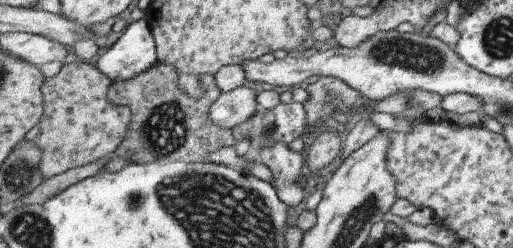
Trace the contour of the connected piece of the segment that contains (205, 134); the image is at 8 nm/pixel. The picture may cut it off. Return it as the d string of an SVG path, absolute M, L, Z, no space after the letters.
M157 62L130 80L111 82L107 92L108 100L117 107L128 107L131 110L131 124L114 156L126 158L132 165L136 162L152 164L152 160L164 160L164 164L176 160L200 162L224 146L236 146L238 142L232 131L214 124L209 115L212 103L222 94L214 82L214 76L204 75L200 79L205 90L201 99L184 94L178 88L178 79L179 73L174 66Z

